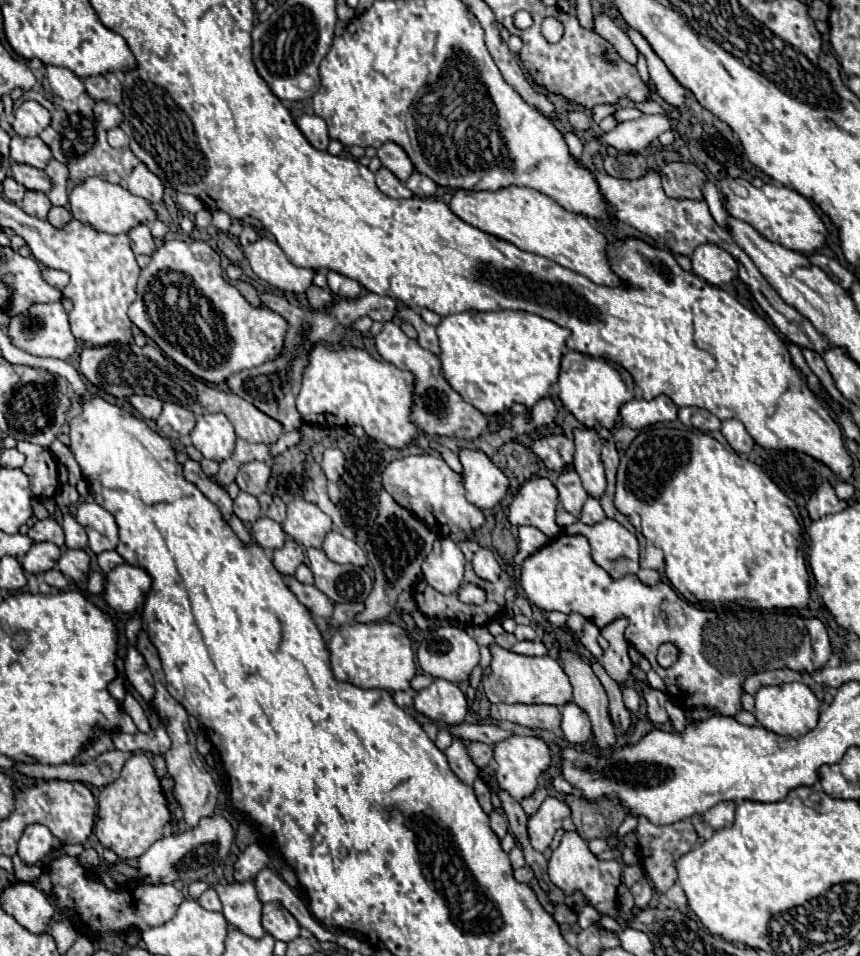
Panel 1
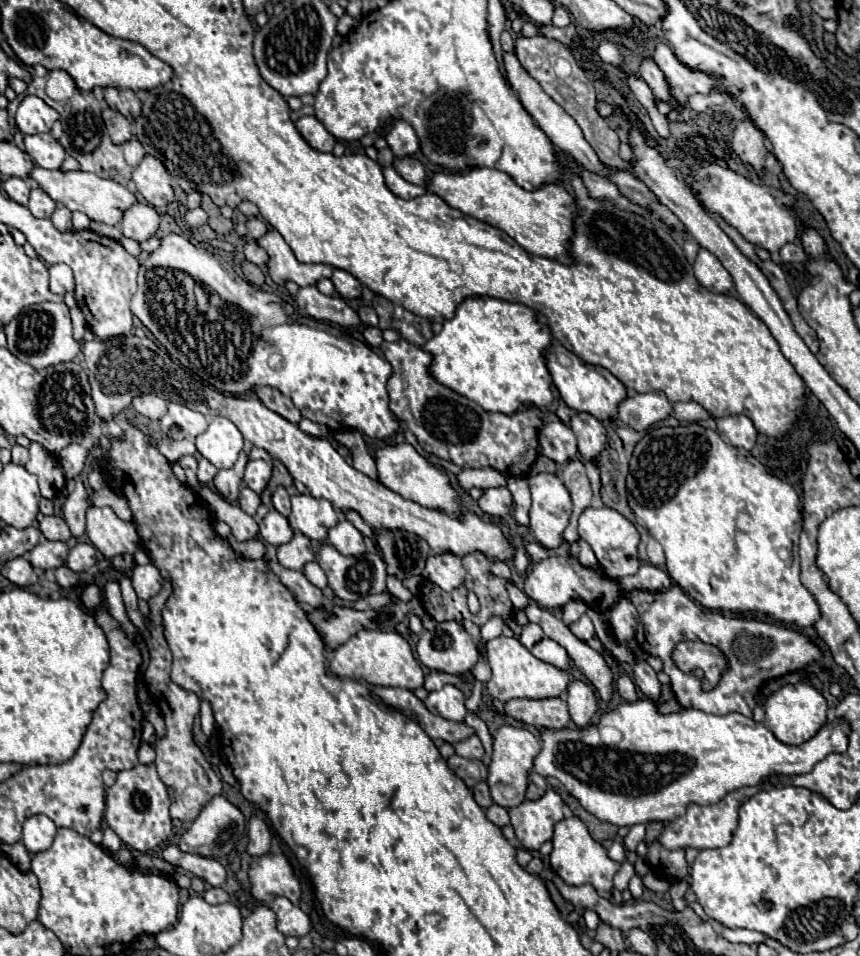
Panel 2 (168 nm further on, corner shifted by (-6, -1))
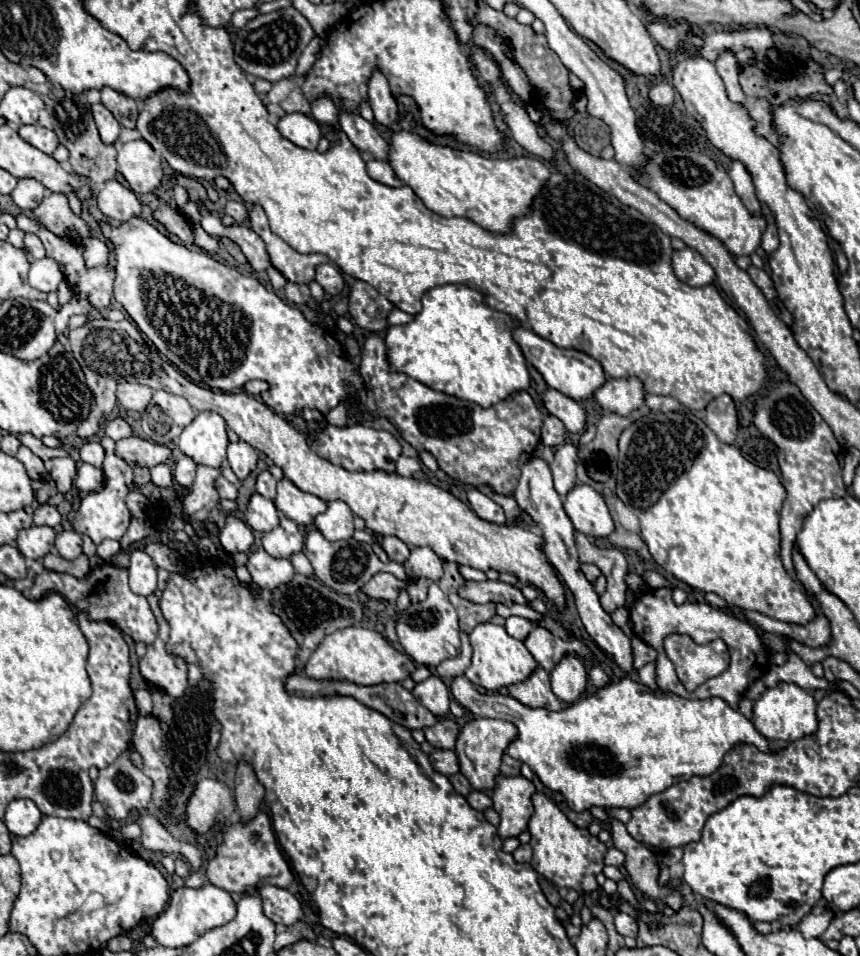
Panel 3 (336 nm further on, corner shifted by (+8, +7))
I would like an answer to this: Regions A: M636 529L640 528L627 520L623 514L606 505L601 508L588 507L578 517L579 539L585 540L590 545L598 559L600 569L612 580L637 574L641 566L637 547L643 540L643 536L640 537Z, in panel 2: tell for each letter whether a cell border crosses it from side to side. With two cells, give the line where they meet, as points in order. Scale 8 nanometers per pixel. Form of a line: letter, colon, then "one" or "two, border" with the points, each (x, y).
A: one

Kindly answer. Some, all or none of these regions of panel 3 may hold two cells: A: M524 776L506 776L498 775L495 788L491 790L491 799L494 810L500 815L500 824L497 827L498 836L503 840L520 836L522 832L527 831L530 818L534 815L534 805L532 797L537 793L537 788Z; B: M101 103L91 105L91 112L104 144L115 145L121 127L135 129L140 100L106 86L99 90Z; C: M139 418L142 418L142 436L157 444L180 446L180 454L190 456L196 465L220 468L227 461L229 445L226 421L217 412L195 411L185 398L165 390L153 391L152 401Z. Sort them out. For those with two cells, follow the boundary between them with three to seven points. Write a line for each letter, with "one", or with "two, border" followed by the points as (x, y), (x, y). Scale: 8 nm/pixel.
A: one
B: two, border (100, 103), (113, 115), (120, 127)
C: two, border (198, 412), (179, 434), (175, 444)

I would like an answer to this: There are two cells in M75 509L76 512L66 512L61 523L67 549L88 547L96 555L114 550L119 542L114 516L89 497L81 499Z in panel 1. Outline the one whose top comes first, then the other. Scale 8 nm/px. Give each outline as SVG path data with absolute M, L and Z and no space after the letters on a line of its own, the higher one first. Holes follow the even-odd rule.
M89 497L81 499L73 507L75 509L72 515L86 531L88 548L96 555L114 550L119 542L119 529L114 516Z
M66 512L61 523L65 535L65 546L67 549L86 549L88 547L88 536L82 525L78 524L72 513Z

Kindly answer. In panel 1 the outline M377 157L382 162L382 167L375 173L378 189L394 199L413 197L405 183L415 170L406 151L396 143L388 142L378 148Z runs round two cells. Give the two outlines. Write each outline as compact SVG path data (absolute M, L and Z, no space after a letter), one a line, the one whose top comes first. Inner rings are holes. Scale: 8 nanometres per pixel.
M384 143L378 148L377 157L382 162L382 166L389 169L404 184L412 172L415 172L414 164L410 161L406 151L396 143Z
M380 167L375 173L375 182L378 189L388 197L394 199L409 199L413 197L413 193L406 188L406 184L402 183L398 177L390 172L386 167Z

